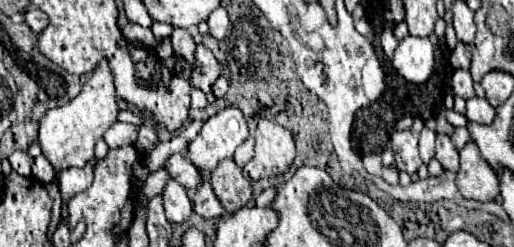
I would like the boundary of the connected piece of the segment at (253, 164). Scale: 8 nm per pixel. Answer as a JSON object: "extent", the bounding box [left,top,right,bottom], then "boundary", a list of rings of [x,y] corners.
{"extent":[244,119,296,181],"boundary":[[[260,119],[254,139],[254,157],[244,167],[244,177],[248,177],[250,181],[258,181],[264,177],[284,175],[296,155],[292,133],[278,123]]]}

